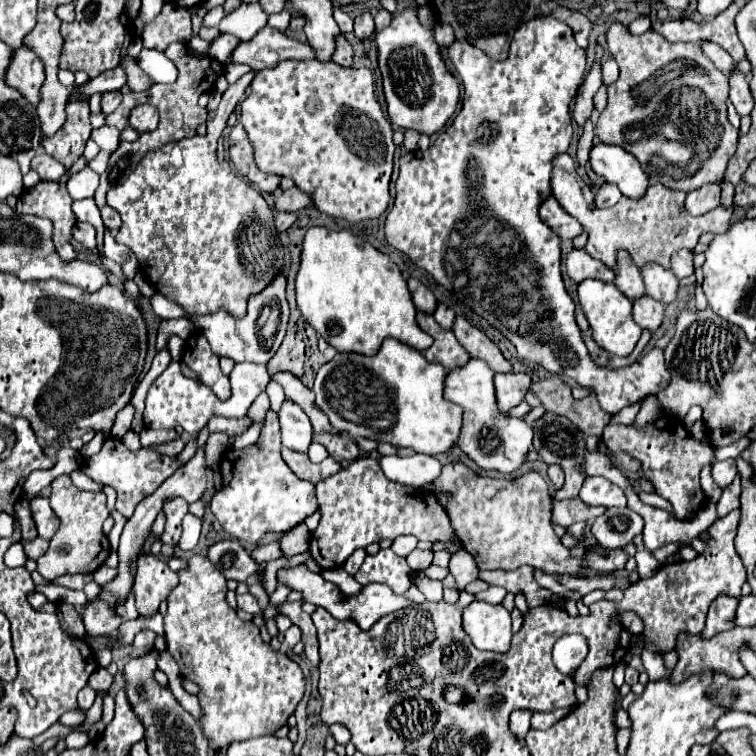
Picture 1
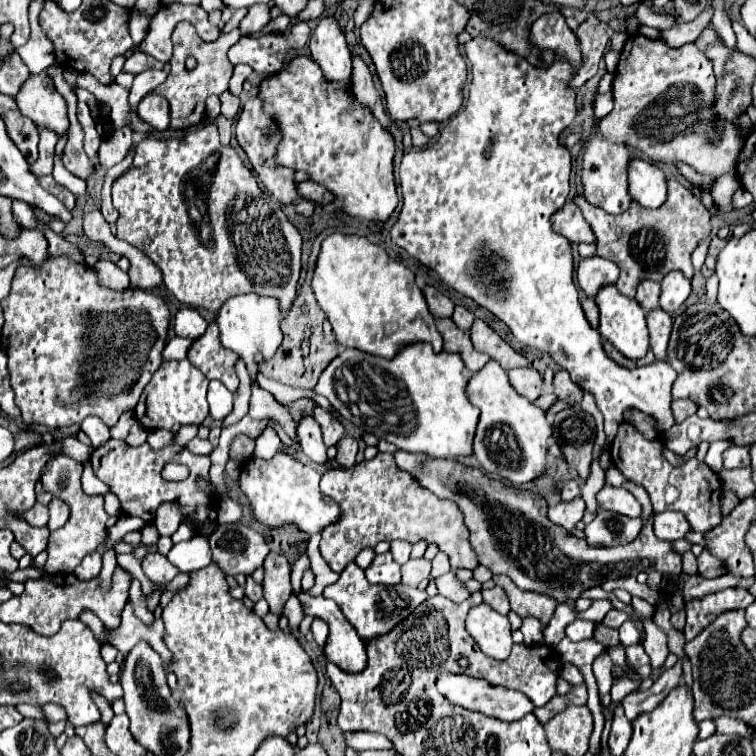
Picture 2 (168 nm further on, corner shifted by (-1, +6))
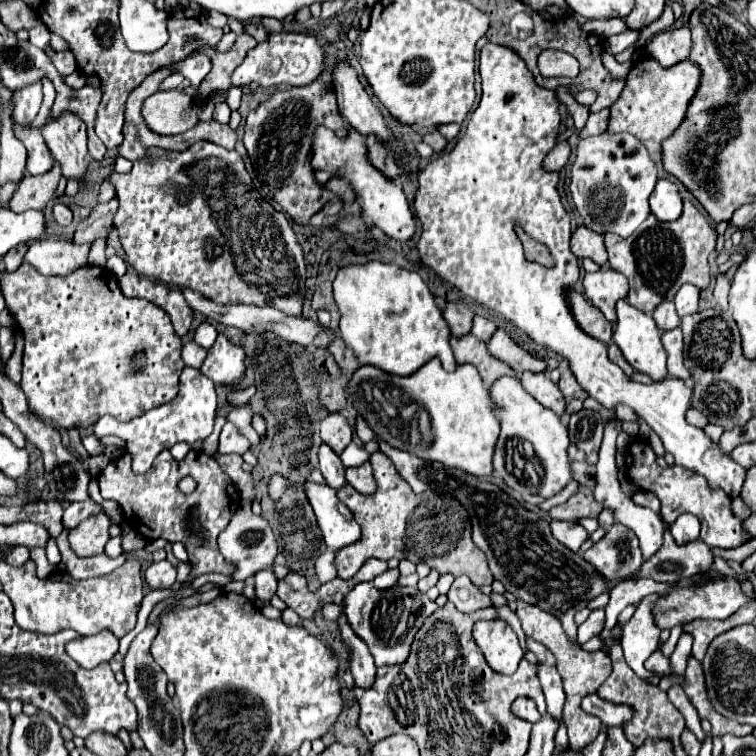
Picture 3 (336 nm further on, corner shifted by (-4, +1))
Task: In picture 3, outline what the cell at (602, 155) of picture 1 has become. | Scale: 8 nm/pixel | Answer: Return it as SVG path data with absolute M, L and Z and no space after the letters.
M658 180L656 190L650 196L650 208L660 222L672 222L682 214L682 198L676 184L670 180Z

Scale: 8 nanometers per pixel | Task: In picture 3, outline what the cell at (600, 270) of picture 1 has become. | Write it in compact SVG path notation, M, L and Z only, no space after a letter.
M600 268L598 272L584 276L584 290L586 298L614 324L616 302L628 296L628 280L610 268Z

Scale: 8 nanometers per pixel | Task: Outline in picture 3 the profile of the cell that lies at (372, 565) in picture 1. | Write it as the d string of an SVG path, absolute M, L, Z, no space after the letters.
M386 570L384 574L380 574L380 576L376 576L376 578L374 578L374 586L376 586L376 588L380 588L380 590L392 588L392 586L396 584L398 576L400 576L400 572L398 572L398 570Z

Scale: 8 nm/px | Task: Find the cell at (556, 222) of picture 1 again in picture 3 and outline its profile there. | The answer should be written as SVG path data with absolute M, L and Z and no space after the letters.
M584 226L574 230L572 240L570 240L570 248L572 248L572 254L578 260L590 258L598 266L606 266L608 264L608 254L606 254L606 248L604 248L604 236L596 234L596 232L590 232Z

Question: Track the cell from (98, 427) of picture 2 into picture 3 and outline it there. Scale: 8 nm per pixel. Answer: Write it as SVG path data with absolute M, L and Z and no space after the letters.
M184 368L182 376L180 376L178 396L172 402L168 402L160 408L154 408L154 410L146 412L144 416L134 418L130 422L120 422L112 416L102 416L94 424L94 434L100 436L100 438L106 436L106 434L116 434L118 438L122 438L126 442L128 454L132 454L132 458L134 458L134 472L144 474L144 472L150 470L156 456L164 448L170 450L178 442L186 442L186 444L192 446L198 440L206 440L212 434L214 418L216 418L214 382L210 378L206 378L200 370Z

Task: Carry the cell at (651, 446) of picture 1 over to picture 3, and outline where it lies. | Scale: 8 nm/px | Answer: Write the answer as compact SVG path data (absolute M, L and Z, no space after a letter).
M632 442L630 454L634 458L632 468L628 468L628 480L634 482L640 490L654 492L660 500L660 516L664 522L672 524L680 514L690 512L702 522L700 540L704 540L712 548L738 548L744 542L750 540L750 534L742 528L742 518L734 516L730 504L732 500L722 490L710 490L704 476L684 468L684 466L672 466L672 468L660 468L656 464L656 454L646 442Z

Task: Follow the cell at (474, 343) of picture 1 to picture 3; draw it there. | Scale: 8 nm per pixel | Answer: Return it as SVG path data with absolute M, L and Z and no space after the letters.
M502 328L488 340L488 350L490 350L490 354L494 354L498 360L506 362L516 372L526 372L526 370L544 372L546 370L544 360L522 350Z

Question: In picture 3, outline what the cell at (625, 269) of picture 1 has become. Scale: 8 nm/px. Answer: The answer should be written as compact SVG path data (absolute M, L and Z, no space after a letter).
M672 300L662 302L662 304L654 310L652 318L656 320L656 324L658 324L660 330L674 330L674 328L680 326L680 316L676 314L676 306L674 306Z

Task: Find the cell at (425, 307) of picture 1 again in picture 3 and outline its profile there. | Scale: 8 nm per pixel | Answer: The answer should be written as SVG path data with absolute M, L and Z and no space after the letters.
M450 302L444 310L444 318L448 320L448 326L450 326L454 338L462 338L464 334L470 334L474 316L476 316L474 310L466 308L460 302Z

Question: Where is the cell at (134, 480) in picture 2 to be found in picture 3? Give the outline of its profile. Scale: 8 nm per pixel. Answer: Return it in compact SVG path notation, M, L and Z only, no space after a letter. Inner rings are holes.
M164 450L156 458L152 470L148 470L146 474L134 474L130 464L130 454L124 454L122 458L112 460L106 470L102 470L102 474L98 476L102 498L120 504L122 514L128 520L126 524L138 534L142 534L146 540L162 538L170 544L182 542L186 546L192 572L180 588L186 590L194 578L208 572L232 576L232 570L236 568L224 560L216 540L218 534L228 526L234 512L240 508L240 496L234 488L234 482L218 466L218 462L202 450L190 450L188 456L182 462L178 462L168 450ZM186 476L192 476L196 480L196 490L192 494L184 494L178 488L178 482Z

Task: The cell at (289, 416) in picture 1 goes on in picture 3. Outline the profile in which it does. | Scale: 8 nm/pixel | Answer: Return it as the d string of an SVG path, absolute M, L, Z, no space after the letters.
M322 444L318 458L320 458L320 472L324 474L326 484L334 490L340 490L346 484L346 478L344 478L346 468L344 468L340 456L334 454L326 444Z

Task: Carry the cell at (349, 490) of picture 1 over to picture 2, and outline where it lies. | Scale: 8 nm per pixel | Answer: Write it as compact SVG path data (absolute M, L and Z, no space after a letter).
M377 453L373 459L365 459L351 469L335 467L327 469L321 477L321 493L341 505L341 521L325 527L321 533L321 555L329 567L337 573L345 569L349 561L365 547L375 547L379 541L405 539L417 543L425 539L427 543L437 543L443 553L447 553L451 567L477 567L477 555L469 545L469 531L463 523L461 509L447 499L439 499L429 489L421 487L415 477L401 471L389 453Z

